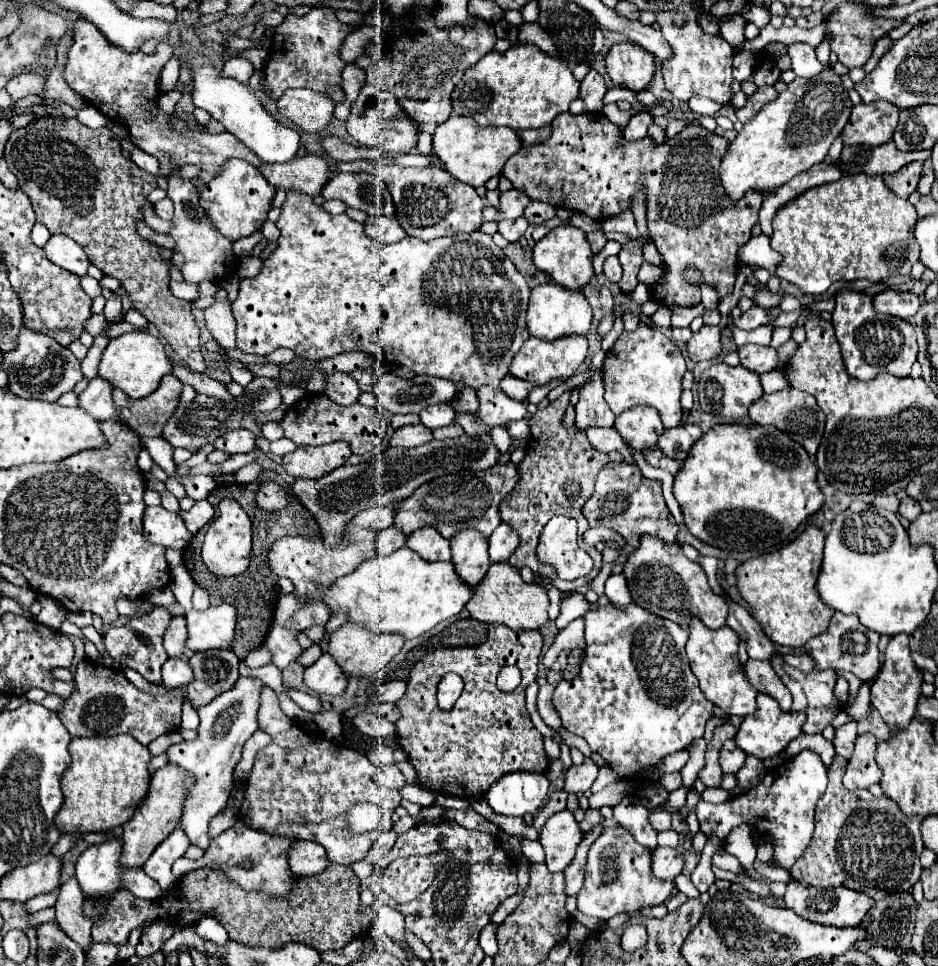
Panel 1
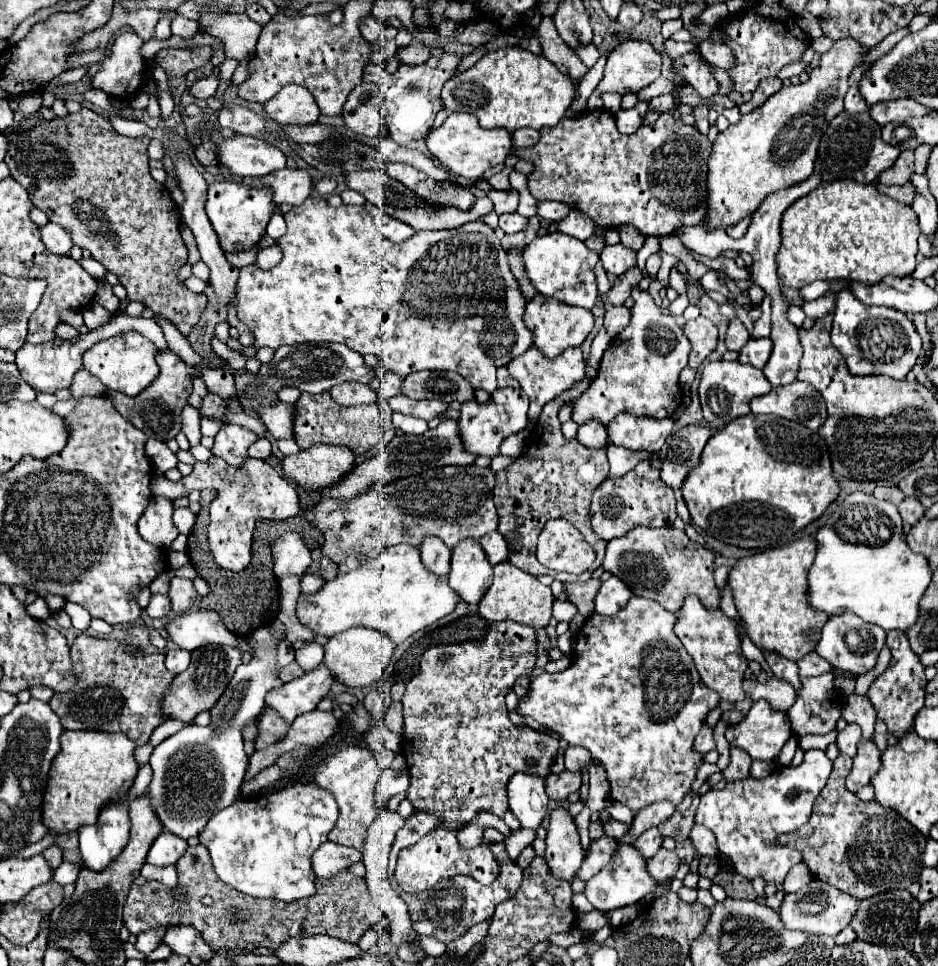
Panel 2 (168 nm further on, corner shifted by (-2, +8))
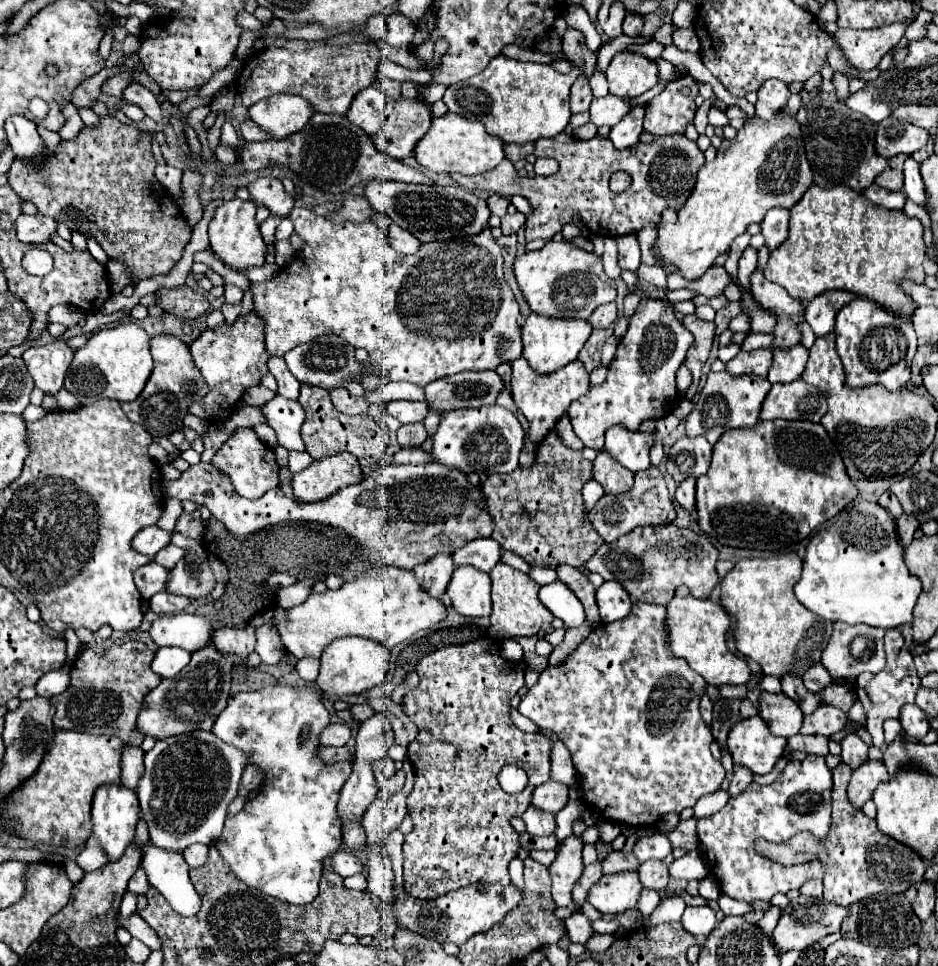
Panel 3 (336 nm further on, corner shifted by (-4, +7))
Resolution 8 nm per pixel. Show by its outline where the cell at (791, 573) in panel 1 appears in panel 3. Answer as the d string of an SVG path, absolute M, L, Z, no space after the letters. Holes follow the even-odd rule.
M796 552L772 558L746 558L736 562L722 580L720 604L738 618L736 648L758 662L768 676L782 678L786 672L802 676L808 666L820 662L832 634L832 624L804 610L792 594L794 584L800 580L802 564L804 560Z

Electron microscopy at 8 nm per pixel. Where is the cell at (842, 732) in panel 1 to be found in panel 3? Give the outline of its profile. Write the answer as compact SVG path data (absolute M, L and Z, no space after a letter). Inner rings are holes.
M848 734L842 738L842 762L858 768L868 758L868 744L858 734Z

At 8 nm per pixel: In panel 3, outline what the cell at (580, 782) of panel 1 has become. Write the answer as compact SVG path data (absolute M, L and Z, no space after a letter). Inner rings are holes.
M548 780L546 784L536 786L534 796L532 796L532 804L536 808L554 812L554 814L562 810L566 802L568 802L568 786L562 782L554 782L554 780Z

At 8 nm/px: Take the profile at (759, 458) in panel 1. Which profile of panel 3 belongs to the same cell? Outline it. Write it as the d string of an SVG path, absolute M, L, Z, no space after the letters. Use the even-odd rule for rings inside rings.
M762 420L758 426L730 430L714 444L706 474L696 478L698 526L724 546L782 552L802 542L858 496L844 462L822 424L806 420Z

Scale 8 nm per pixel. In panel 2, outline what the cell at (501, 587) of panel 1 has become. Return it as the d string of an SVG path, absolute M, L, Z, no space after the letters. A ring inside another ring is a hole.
M506 561L502 565L494 565L494 583L490 585L486 597L478 603L478 607L480 607L480 615L490 623L510 619L510 621L528 625L532 629L540 629L540 627L546 627L548 621L552 619L552 601L554 597L550 587L542 585L534 575L528 575L526 571Z

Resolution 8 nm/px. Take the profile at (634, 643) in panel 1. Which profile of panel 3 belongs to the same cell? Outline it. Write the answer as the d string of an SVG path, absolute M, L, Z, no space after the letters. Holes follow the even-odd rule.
M634 602L626 618L596 626L562 666L542 670L538 682L522 696L518 706L522 716L540 728L556 732L566 744L590 808L602 818L634 828L652 826L668 812L682 812L694 806L702 794L716 792L724 780L724 768L710 754L712 732L698 712L700 694L706 694L708 684L700 674L692 672L684 658L676 658L668 650L664 622L664 606Z

